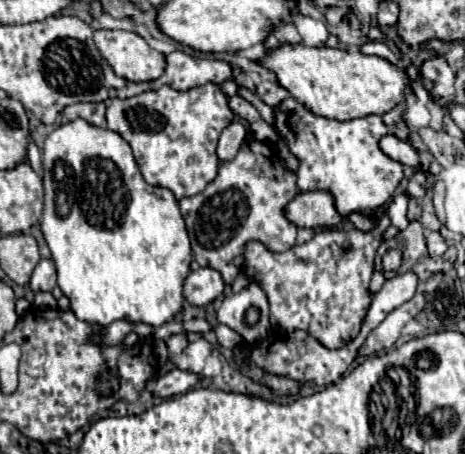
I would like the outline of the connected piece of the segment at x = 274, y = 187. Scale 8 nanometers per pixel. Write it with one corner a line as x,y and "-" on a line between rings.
248,138
236,158
220,164
218,176
204,192
180,200
180,212
186,220
186,228
192,222
194,240
202,248
202,256
194,256
196,262
200,266
216,268
224,282
232,284
240,272
234,260
242,256
248,242
258,240
272,252
292,248
298,228
286,220
284,208
296,194
296,174
284,168
276,148

